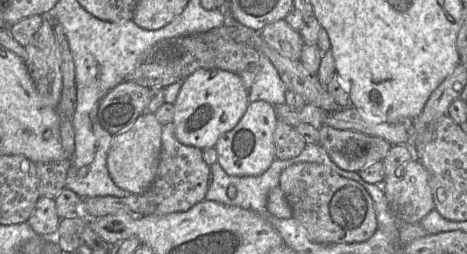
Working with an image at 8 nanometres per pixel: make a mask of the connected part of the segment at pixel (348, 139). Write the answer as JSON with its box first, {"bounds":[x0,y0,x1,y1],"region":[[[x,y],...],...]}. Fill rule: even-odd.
{"bounds":[319,125,391,173],"region":[[[327,125],[319,128],[319,134],[319,144],[330,159],[346,171],[358,173],[375,162],[382,162],[391,148],[391,144],[382,138]]]}

